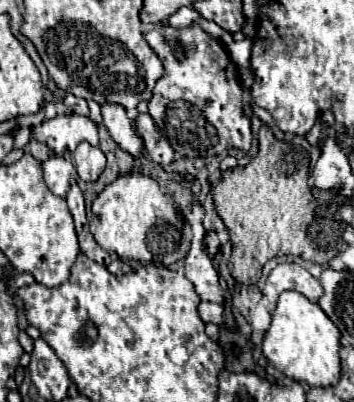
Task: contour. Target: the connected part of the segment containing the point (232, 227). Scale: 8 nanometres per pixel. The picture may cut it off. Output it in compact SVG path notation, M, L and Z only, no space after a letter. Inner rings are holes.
M268 125L260 127L258 141L258 155L246 167L224 171L220 181L212 189L216 213L228 227L232 241L230 273L238 283L244 285L258 283L262 267L274 257L302 257L308 243L308 225L316 219L316 215L328 213L314 203L314 197L310 193L308 151L276 139Z

